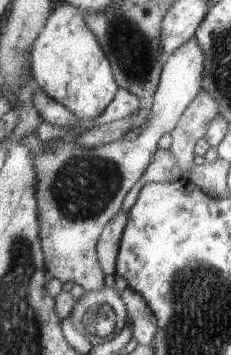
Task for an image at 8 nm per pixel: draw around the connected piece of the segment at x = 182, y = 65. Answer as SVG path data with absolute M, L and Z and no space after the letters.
M194 38L173 51L170 57L165 59L163 71L154 95L153 115L144 125L141 134L134 141L125 138L109 144L97 146L85 146L79 144L76 139L72 141L54 140L43 143L44 150L35 155L37 180L35 185L35 197L37 198L37 214L41 221L41 239L45 251L47 272L61 279L63 282L72 281L81 285L84 290L92 291L104 286L103 265L99 260L99 239L103 235L106 224L121 210L122 201L126 193L138 183L138 179L144 175L146 169L155 160L160 140L172 129L176 129L182 114L186 108L196 99L203 87L205 61L204 48Z

